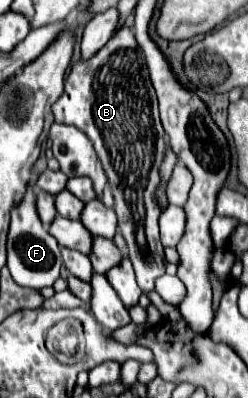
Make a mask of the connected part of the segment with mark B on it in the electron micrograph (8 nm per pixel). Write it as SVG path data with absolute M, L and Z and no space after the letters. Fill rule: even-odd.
M127 25L89 61L79 59L71 67L63 95L53 103L53 115L55 123L75 125L93 141L115 195L119 231L127 241L137 285L143 293L155 291L155 279L165 275L167 267L159 241L159 209L153 199L159 185L159 163L165 153L165 131L159 121L157 95L149 81L145 55Z

